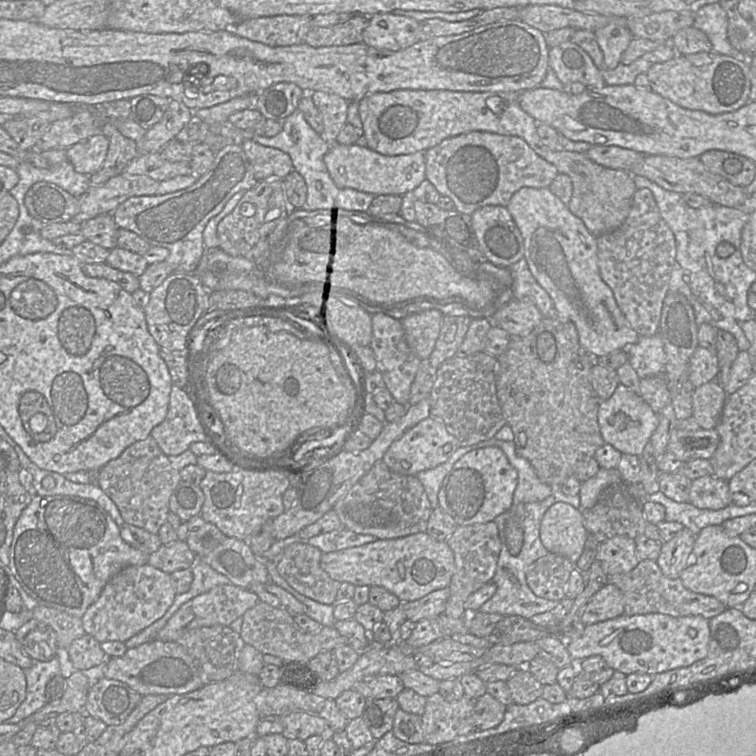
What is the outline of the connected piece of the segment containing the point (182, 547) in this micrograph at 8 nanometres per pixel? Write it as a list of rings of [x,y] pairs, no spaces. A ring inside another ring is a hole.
[[[185,541],[162,545],[148,556],[148,563],[168,574],[181,569],[192,568],[198,557],[190,550]]]

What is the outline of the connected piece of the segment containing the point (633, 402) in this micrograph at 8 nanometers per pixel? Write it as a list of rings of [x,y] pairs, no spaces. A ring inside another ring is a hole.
[[[621,383],[608,400],[600,402],[598,424],[601,436],[606,444],[613,446],[622,454],[641,455],[658,423],[658,414],[651,409],[640,395]]]

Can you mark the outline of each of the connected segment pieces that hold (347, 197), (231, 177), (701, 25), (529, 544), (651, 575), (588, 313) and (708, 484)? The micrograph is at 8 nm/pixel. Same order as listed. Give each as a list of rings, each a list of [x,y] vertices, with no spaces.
[[[297,109],[283,122],[283,128],[279,134],[273,137],[265,137],[259,134],[250,134],[255,142],[273,147],[288,154],[292,160],[294,171],[298,172],[307,184],[307,196],[303,206],[304,210],[339,210],[339,211],[360,211],[367,212],[374,199],[374,195],[361,192],[351,188],[340,188],[332,180],[324,157],[333,145],[327,143],[322,137],[323,131],[319,134],[308,121],[305,121],[303,113]]]
[[[231,144],[216,152],[215,160],[209,171],[198,177],[191,186],[162,195],[130,197],[121,203],[111,215],[119,228],[138,234],[151,246],[161,246],[168,249],[169,256],[165,262],[170,265],[173,272],[194,273],[206,252],[203,233],[208,221],[218,215],[236,193],[241,190],[250,190],[258,183],[254,169],[241,144]]]
[[[720,3],[708,4],[698,10],[693,26],[708,36],[714,53],[732,57],[742,56],[728,39],[728,17]]]
[[[561,488],[554,489],[554,492],[546,499],[540,502],[526,503],[526,517],[523,522],[524,529],[524,541],[520,553],[513,556],[509,553],[507,545],[505,543],[505,523],[509,519],[509,512],[504,512],[498,515],[493,521],[497,524],[499,530],[499,537],[501,540],[501,551],[499,554],[497,568],[492,581],[496,584],[496,592],[494,595],[484,602],[479,608],[479,612],[482,613],[497,613],[502,616],[520,616],[525,619],[530,619],[532,616],[541,614],[544,612],[551,612],[555,608],[559,601],[548,600],[536,596],[529,588],[526,582],[526,572],[528,567],[537,559],[547,555],[549,551],[544,547],[540,539],[540,525],[542,518],[546,511],[554,504],[559,502],[565,502],[572,505],[577,509],[581,509],[580,496],[565,495]]]
[[[654,560],[640,561],[628,573],[607,577],[607,583],[615,585],[624,596],[624,615],[626,616],[661,613],[673,617],[700,615],[710,619],[726,609],[725,605],[715,597],[685,588],[679,578],[671,579],[664,576]]]
[[[523,187],[513,194],[506,208],[523,237],[524,256],[532,275],[553,300],[557,319],[562,324],[574,324],[583,349],[597,358],[614,351],[626,350],[636,343],[640,335],[630,326],[619,309],[612,290],[602,279],[598,266],[597,237],[589,232],[583,221],[549,188]]]
[[[714,476],[693,480],[688,503],[707,510],[719,510],[731,505],[728,482]]]

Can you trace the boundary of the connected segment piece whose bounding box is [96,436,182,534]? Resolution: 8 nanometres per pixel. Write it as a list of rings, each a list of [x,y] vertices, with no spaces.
[[[148,436],[130,445],[119,457],[102,467],[97,475],[96,484],[116,504],[125,523],[157,534],[160,527],[167,522],[170,498],[181,481],[179,471],[171,466],[168,456],[162,452],[156,441]]]

